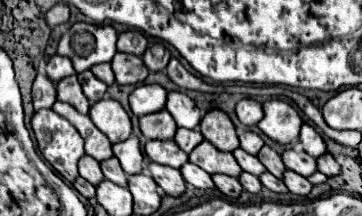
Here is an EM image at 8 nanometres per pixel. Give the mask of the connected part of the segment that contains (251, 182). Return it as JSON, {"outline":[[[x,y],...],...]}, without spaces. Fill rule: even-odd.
{"outline":[[[243,172],[241,176],[239,176],[239,182],[241,182],[241,186],[247,190],[247,192],[251,192],[251,194],[257,194],[257,192],[261,192],[261,182],[259,182],[259,178],[257,176],[251,176],[251,174],[247,174],[247,172]]]}

